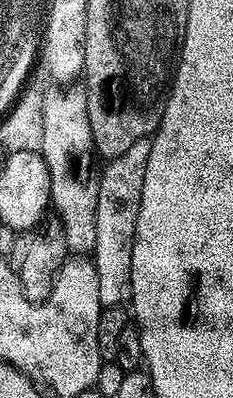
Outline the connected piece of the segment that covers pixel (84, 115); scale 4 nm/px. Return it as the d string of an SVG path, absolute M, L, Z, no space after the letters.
M86 91L50 92L44 101L44 116L46 120L42 123L39 151L43 153L45 166L49 166L51 204L57 219L63 223L68 253L94 253L97 242L99 178L95 168L96 157L93 155L95 143L89 126Z

